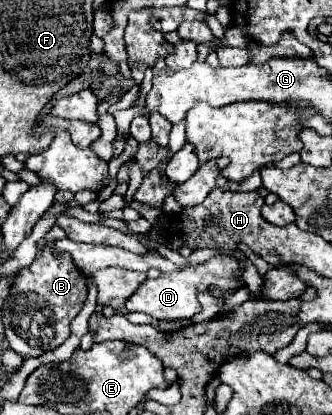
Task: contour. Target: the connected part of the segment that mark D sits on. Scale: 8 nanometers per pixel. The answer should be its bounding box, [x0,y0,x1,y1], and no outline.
[124,255,240,321]

